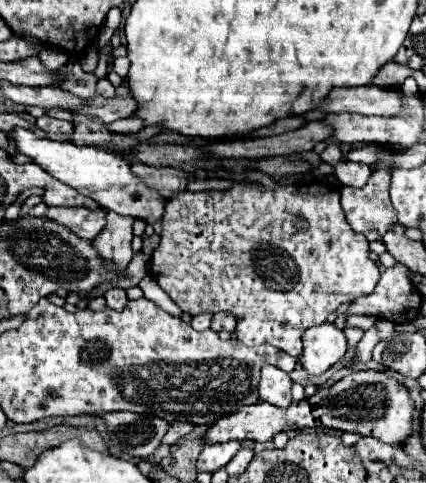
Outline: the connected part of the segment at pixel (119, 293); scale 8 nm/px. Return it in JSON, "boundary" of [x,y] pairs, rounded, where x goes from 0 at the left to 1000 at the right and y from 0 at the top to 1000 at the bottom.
{"boundary":[[[256,598],[246,607],[246,623],[251,623],[251,636],[265,640],[265,644],[289,644],[293,631],[298,631],[298,611],[289,598]]]}

